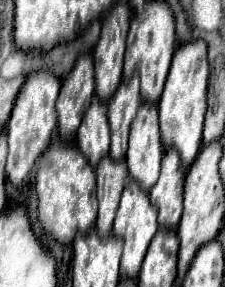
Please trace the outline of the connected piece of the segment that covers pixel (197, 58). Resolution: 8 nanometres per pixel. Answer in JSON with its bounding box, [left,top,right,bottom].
[157,40,209,168]

